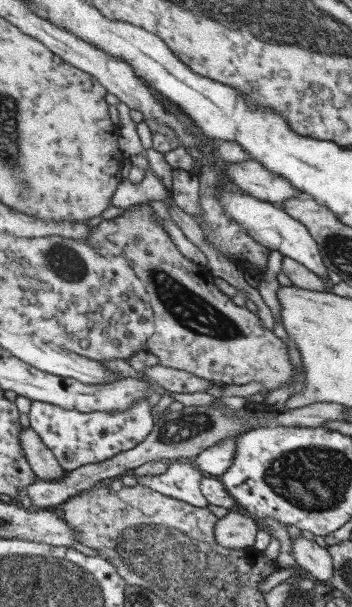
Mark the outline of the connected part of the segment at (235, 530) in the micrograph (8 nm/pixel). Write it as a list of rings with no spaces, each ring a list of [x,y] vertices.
[[[228,511],[214,523],[213,537],[225,548],[241,549],[253,545],[257,530],[251,516]]]

